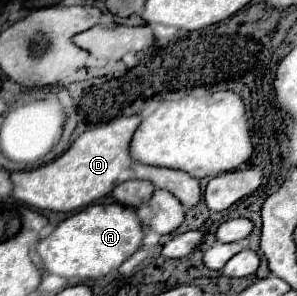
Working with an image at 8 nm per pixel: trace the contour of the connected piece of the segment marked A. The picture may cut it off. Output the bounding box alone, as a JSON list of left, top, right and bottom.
[37,204,143,280]

